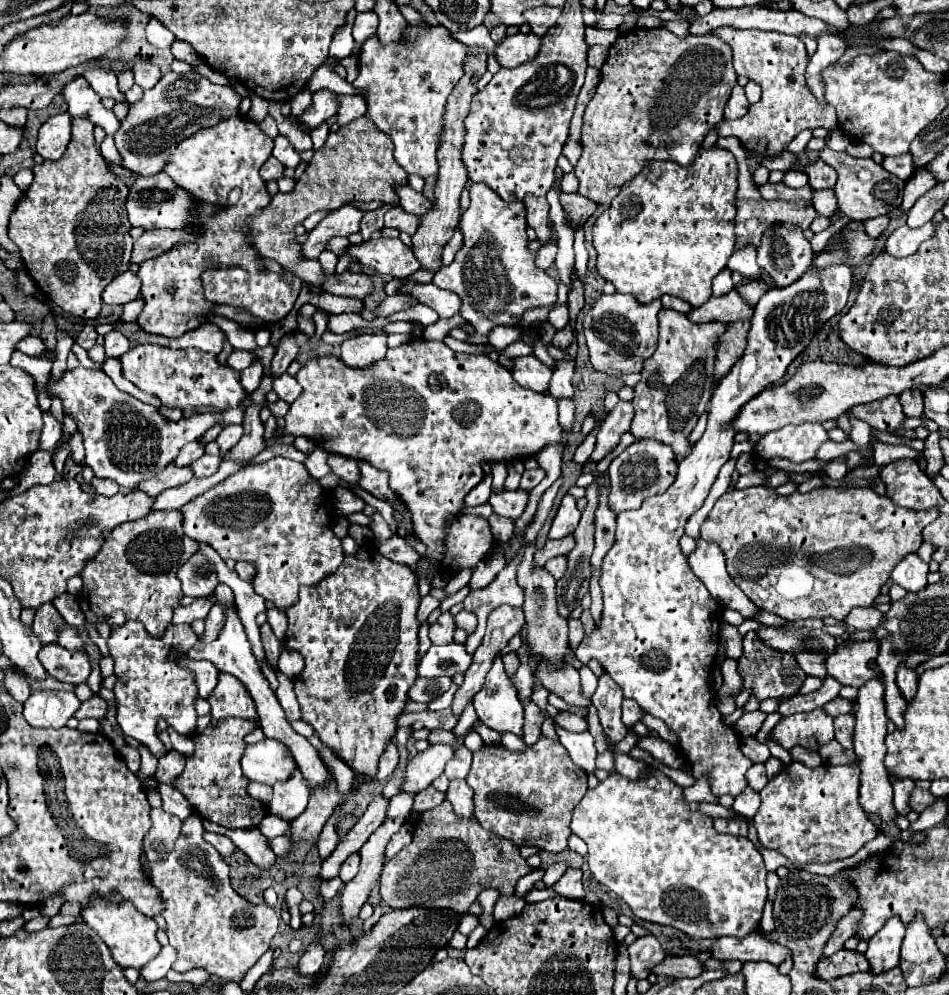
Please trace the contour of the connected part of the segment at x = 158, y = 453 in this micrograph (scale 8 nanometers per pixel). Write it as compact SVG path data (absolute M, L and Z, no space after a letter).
M84 366L66 370L58 382L48 382L48 394L60 396L64 412L74 416L78 422L78 430L82 432L86 446L86 466L90 466L98 478L118 482L122 492L132 492L142 480L154 478L178 456L184 444L198 440L212 426L242 424L244 416L244 410L236 408L216 412L214 416L192 414L190 418L170 422L162 418L154 406L120 392L102 370L88 370Z

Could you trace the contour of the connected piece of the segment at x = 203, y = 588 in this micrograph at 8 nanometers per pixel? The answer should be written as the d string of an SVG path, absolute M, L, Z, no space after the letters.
M196 552L180 570L178 578L182 582L182 592L186 596L202 598L210 596L214 592L214 586L218 584L214 566L202 556L202 552Z

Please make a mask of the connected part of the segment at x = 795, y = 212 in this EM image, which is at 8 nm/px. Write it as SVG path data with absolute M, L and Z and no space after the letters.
M736 200L736 248L742 244L756 244L768 224L784 222L796 224L802 230L810 226L816 216L816 210L804 202L786 202L786 200Z

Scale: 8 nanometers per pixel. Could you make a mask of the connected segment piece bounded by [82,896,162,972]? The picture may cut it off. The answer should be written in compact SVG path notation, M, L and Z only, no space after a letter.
M94 896L90 900L90 908L82 910L84 922L104 940L104 944L110 948L116 964L122 968L136 968L138 972L160 954L160 942L156 938L156 922L144 914L140 914L130 902L122 904L108 904L100 896Z

